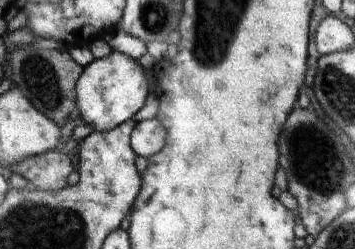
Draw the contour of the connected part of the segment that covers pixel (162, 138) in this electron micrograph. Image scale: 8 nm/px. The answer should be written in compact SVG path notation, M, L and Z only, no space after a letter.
M153 118L137 123L130 133L130 148L138 157L151 158L165 148L167 142L167 132L163 124Z

